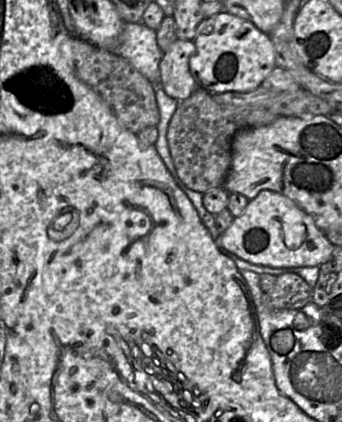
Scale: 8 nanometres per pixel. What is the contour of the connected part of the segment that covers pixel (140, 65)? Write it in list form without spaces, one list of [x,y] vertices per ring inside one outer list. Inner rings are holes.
[[[124,23],[114,53],[126,58],[154,86],[160,87],[159,64],[163,51],[156,41],[156,30],[141,23]]]

